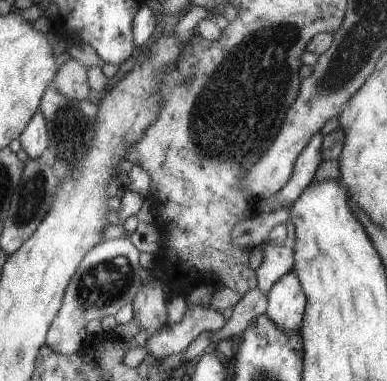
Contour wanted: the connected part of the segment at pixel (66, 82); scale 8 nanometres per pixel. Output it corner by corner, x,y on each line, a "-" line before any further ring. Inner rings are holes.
70,58
61,65
58,74
54,77
54,88
60,95
70,100
86,100
91,93
86,74
87,68
76,59

